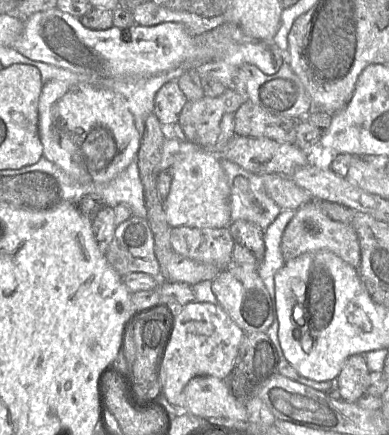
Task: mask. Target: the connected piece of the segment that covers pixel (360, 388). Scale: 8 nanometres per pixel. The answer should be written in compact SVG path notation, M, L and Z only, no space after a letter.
M363 354L347 358L338 376L341 399L348 403L356 403L366 393L369 374Z

